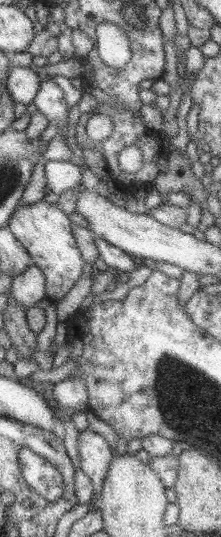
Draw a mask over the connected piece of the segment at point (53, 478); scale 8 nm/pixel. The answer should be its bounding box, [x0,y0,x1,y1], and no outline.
[17,448,64,500]

